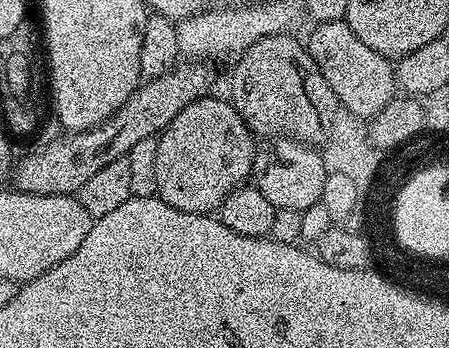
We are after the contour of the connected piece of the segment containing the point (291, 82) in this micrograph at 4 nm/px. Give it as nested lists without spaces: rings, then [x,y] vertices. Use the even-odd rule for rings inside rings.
[[[280,33],[261,37],[249,49],[234,60],[235,68],[231,71],[231,95],[229,102],[235,106],[239,116],[245,121],[252,136],[267,135],[280,139],[294,139],[308,145],[323,145],[330,131],[330,121],[336,109],[335,94],[329,89],[329,81],[321,77],[317,61],[308,53],[306,46],[299,43],[291,33]]]

